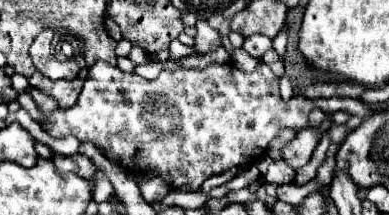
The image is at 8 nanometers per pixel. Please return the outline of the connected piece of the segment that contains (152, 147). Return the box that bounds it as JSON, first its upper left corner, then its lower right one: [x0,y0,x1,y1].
[49,62,371,192]

